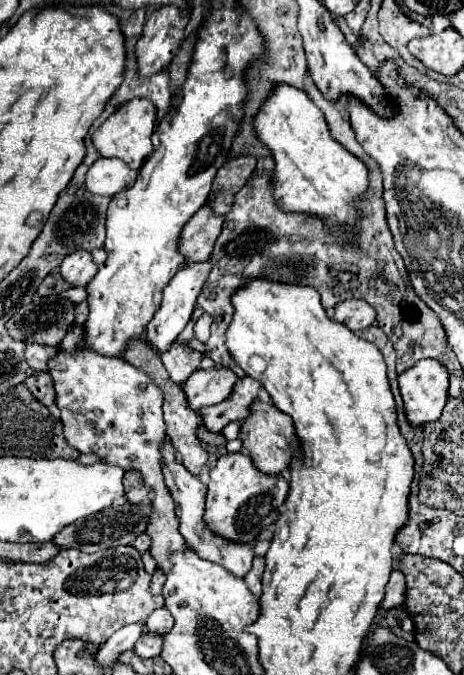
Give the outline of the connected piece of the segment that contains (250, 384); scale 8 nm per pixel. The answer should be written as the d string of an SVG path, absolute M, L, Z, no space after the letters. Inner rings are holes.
M239 378L229 398L215 406L207 406L207 410L201 410L199 414L203 414L209 430L223 430L231 420L245 420L251 414L253 402L259 400L259 390L261 386L253 378Z

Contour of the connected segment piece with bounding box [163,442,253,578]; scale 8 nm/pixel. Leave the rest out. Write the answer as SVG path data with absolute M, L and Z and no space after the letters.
M167 442L167 446L163 446L163 450L167 450L167 454L163 454L163 472L165 472L165 484L175 500L175 512L177 518L181 522L181 534L187 540L187 546L191 546L201 558L211 560L215 564L221 564L223 568L227 568L233 576L237 578L245 578L247 572L251 570L251 560L253 560L253 546L235 546L235 542L223 542L223 538L215 538L215 534L209 534L207 526L203 526L203 502L205 502L205 494L207 494L207 486L195 476L191 474L183 464L179 464L175 460L175 450L173 446Z

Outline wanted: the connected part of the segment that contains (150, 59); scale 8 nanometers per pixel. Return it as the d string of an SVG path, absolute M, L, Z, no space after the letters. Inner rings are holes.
M165 6L163 10L149 14L143 34L135 44L137 72L141 76L153 76L171 62L183 40L183 28L187 22L189 14L179 14L175 6Z

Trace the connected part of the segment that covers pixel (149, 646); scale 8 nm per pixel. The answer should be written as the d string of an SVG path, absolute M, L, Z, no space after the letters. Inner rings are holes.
M143 634L135 644L135 654L139 658L157 658L163 648L163 638L153 634Z

